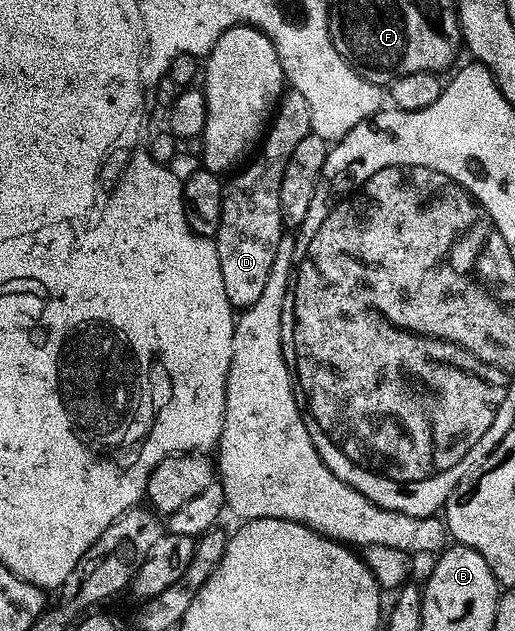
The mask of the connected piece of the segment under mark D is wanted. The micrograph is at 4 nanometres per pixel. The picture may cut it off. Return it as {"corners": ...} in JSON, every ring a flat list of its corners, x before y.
{"corners":[[288,89,258,151,259,159,257,154,254,161,239,172,244,174,236,173,236,178,226,187,217,245,221,276,225,276,225,292,236,311,242,312,257,304,257,300,261,300,261,292,265,292,265,284,269,284,269,272,273,272,273,260,277,260,277,248,281,248,285,233,281,212,281,184,285,180,285,168,301,140,311,133,309,100,305,100,301,92]]}

